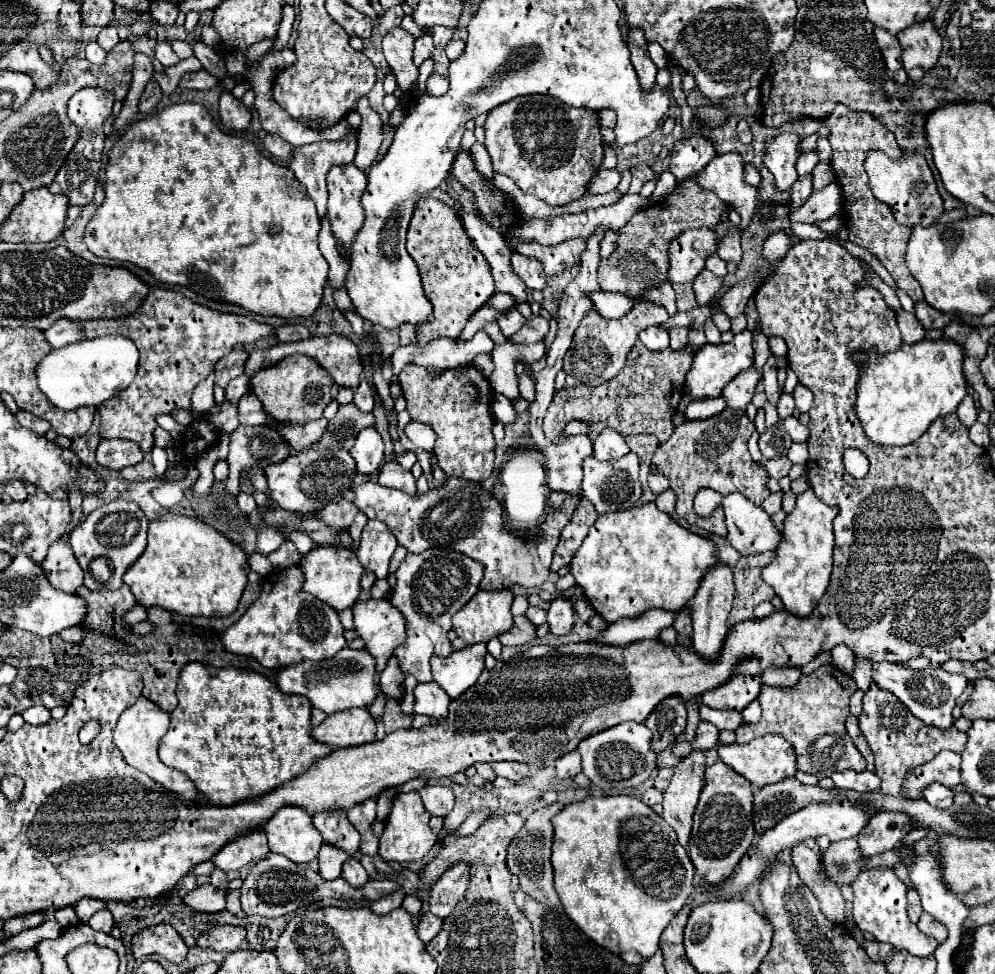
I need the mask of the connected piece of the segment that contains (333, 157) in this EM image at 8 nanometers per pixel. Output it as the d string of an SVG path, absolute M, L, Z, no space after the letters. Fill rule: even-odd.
M353 129L353 133L339 141L319 141L293 147L293 157L289 159L287 167L307 187L307 195L315 201L319 217L323 217L327 207L325 175L333 165L353 163L353 157L357 153L357 135L359 129Z

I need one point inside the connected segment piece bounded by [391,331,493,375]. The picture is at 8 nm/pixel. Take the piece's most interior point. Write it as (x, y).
(443, 353)

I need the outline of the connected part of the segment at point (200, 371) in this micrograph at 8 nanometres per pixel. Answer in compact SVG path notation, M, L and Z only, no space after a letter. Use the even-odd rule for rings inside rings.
M151 287L149 295L135 309L135 313L117 319L81 321L81 331L85 339L117 333L129 337L139 349L139 371L133 379L133 385L117 393L117 397L101 403L97 411L101 415L101 437L129 439L137 443L143 453L147 453L155 445L155 417L161 413L171 413L175 407L189 409L195 385L207 379L209 373L213 373L215 363L229 351L233 351L235 343L255 343L261 337L269 337L273 333L273 327L257 323L243 315L217 313L209 307L189 301L175 291Z

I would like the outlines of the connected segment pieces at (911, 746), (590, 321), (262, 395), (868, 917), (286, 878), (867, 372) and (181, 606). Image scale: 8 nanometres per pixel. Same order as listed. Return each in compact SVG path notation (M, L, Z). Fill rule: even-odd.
M871 685L863 697L859 727L875 755L875 773L881 779L881 791L885 795L897 795L901 791L905 773L909 769L931 761L939 751L961 753L967 743L967 733L961 733L957 727L933 729L925 725L923 721L915 719L911 711L897 697L893 697L893 693L883 693L883 689L877 689L877 685Z
M641 297L641 305L633 307L633 313L627 313L625 317L621 317L617 321L601 321L601 317L597 317L597 313L589 311L575 331L573 345L569 347L569 353L565 355L563 371L585 385L597 387L597 385L613 379L625 367L625 357L627 357L629 349L633 347L633 343L637 341L637 335L643 329L647 329L651 325L663 325L667 319L669 319L669 315L661 305L651 303L643 297Z
M289 355L283 361L261 369L249 383L251 393L255 393L261 403L265 405L265 411L277 419L277 421L309 421L309 419L321 419L323 409L331 403L331 387L333 379L331 375L311 357L307 355Z
M873 867L863 871L857 881L851 885L855 899L853 899L853 917L855 923L861 931L867 931L875 937L875 941L881 943L889 943L895 949L903 949L909 951L911 955L917 957L929 957L935 953L937 949L937 941L929 935L925 935L923 931L917 929L917 925L913 925L907 919L907 887L905 883L895 875L893 867Z
M269 853L265 859L255 863L253 869L249 871L247 879L243 881L239 899L241 899L241 909L247 917L251 917L251 915L283 917L299 907L313 905L321 899L339 899L339 901L353 901L353 903L377 901L379 897L383 897L395 889L399 889L399 885L389 879L369 879L359 889L349 885L343 877L337 877L335 881L321 881L321 877L317 877L317 871L305 869L303 865L293 865L287 857Z
M923 339L913 345L901 343L897 351L885 355L855 351L853 361L861 365L855 401L857 419L861 421L867 437L879 445L909 445L917 441L917 437L921 437L937 417L955 413L963 397L967 395L967 381L963 377L963 351L953 339Z
M165 513L149 523L149 545L125 571L123 583L147 609L163 607L187 617L227 617L237 609L247 585L245 569L247 555L223 533L205 521Z

